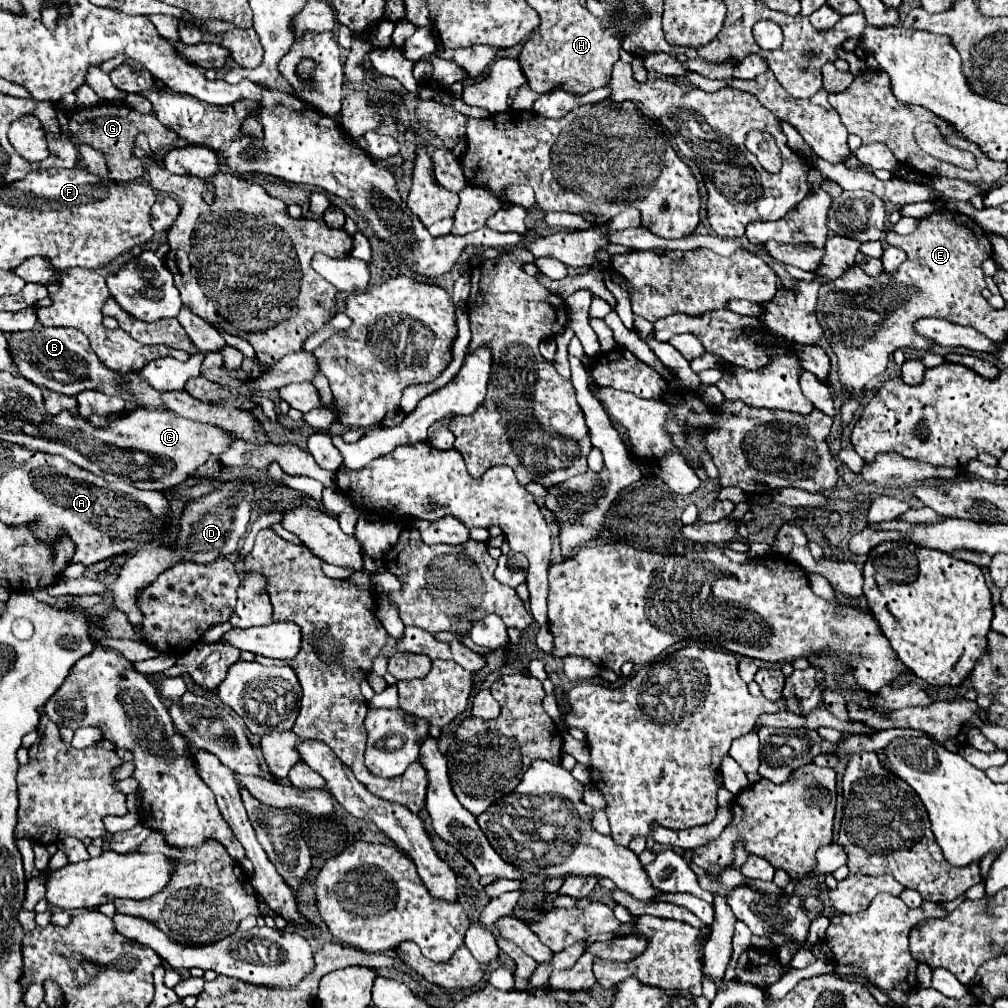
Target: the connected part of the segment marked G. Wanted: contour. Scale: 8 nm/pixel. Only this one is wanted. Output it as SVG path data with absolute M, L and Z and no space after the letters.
M107 103L107 105L97 105L93 109L81 109L77 113L77 108L69 117L69 133L68 138L77 145L77 143L89 143L93 145L97 151L103 151L107 157L107 167L109 167L109 179L117 181L117 183L127 183L127 181L135 181L139 179L145 169L141 159L133 157L131 149L135 147L135 135L137 133L145 133L149 139L149 145L153 151L157 151L159 147L169 145L173 139L177 139L177 135L167 129L165 125L159 125L157 117L153 115L143 115L135 109L129 109L125 105L117 105L117 103Z

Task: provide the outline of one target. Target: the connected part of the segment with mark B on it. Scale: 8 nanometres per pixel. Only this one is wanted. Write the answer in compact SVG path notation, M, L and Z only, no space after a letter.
M35 327L33 331L11 333L9 335L9 351L15 359L17 373L31 383L63 393L63 395L77 395L81 391L101 391L105 395L117 395L125 401L133 399L133 393L125 389L121 381L121 373L113 373L105 369L97 355L89 347L89 339L79 329L69 327Z

